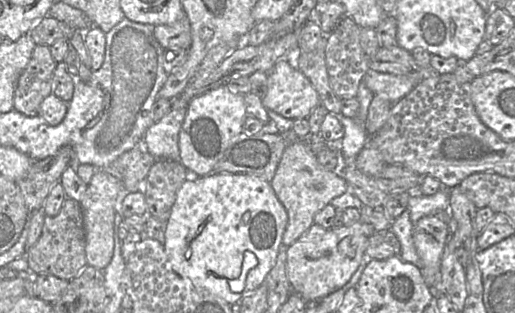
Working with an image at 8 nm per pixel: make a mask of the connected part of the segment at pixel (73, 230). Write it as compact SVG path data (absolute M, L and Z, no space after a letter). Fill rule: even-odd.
M67 197L57 215L46 215L39 239L25 255L29 269L34 273L51 274L68 281L75 278L88 265L85 253L83 212L80 203Z

